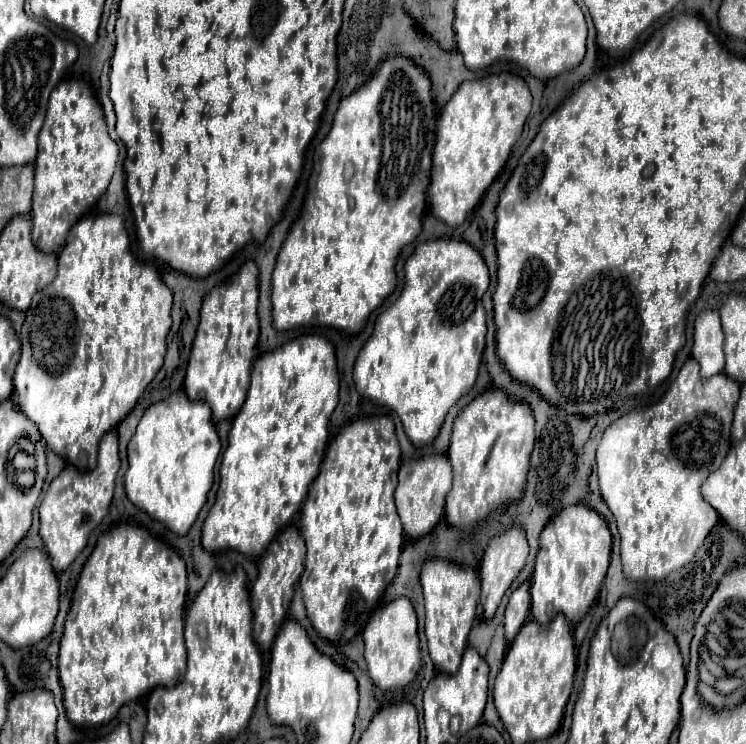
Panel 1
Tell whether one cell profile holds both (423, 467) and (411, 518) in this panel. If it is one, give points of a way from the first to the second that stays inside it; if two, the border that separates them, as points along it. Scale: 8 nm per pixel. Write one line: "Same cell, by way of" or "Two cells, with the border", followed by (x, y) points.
Same cell, by way of (420, 502)

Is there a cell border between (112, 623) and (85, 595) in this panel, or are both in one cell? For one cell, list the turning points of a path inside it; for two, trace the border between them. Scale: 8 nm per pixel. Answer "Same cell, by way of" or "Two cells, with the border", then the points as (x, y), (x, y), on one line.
Same cell, by way of (90, 617)

